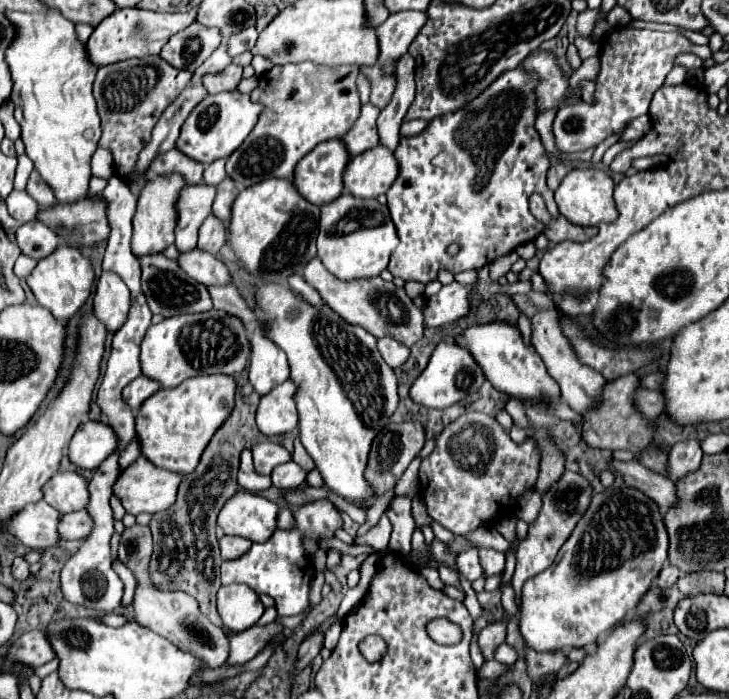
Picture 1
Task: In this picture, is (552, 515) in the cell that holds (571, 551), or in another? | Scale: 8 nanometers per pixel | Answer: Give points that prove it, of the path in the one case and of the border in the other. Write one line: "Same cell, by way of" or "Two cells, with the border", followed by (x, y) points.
Two cells, with the border (526, 581), (542, 573), (553, 564), (559, 549), (569, 539), (573, 529), (575, 529), (577, 523), (580, 523), (583, 515), (589, 509), (594, 492)

